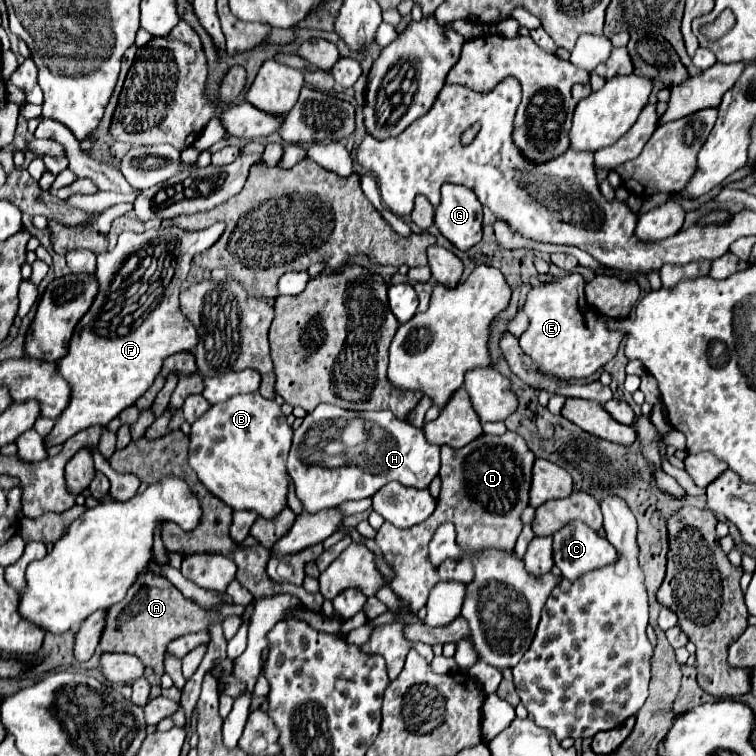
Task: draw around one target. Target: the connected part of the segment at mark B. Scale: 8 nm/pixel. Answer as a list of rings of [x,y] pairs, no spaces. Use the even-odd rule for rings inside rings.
[[[259,392],[237,394],[211,406],[191,424],[189,466],[211,494],[233,510],[257,510],[259,516],[273,518],[287,504],[285,460],[291,436],[293,430],[275,400],[263,398]]]

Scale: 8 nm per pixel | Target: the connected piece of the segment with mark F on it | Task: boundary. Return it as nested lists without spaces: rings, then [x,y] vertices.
[[[217,222],[203,230],[159,226],[141,234],[121,232],[119,242],[113,250],[97,254],[97,296],[87,314],[77,322],[67,354],[57,360],[57,372],[69,382],[71,398],[67,408],[57,418],[53,430],[45,436],[45,448],[63,444],[67,438],[89,426],[111,422],[111,418],[115,418],[123,408],[135,404],[137,398],[143,396],[143,392],[153,384],[155,376],[163,366],[163,358],[175,352],[195,350],[197,330],[187,318],[183,318],[179,310],[179,290],[191,270],[195,254],[209,250],[221,238],[223,232],[225,222]]]

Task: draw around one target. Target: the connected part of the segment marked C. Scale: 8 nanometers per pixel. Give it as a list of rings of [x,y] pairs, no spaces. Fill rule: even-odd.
[[[571,522],[553,534],[553,558],[563,578],[575,582],[585,572],[613,564],[619,552],[583,522]]]

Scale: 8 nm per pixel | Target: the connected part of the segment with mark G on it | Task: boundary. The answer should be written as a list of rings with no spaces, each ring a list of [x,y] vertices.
[[[445,184],[441,204],[435,208],[435,226],[459,250],[469,250],[481,240],[483,206],[467,186]]]

